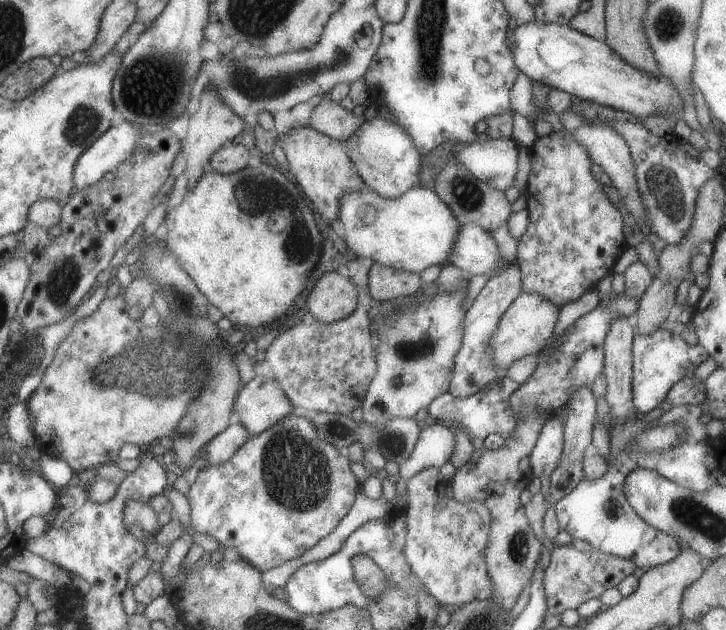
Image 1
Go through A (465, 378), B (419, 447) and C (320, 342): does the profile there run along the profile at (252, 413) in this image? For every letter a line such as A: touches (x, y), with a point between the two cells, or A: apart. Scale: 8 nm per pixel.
A: apart
B: apart
C: touches (282, 391)

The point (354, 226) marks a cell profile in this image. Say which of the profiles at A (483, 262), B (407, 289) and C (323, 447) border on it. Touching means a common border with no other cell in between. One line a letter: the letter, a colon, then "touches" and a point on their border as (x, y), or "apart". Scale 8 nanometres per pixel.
A: touches (451, 244)
B: touches (395, 267)
C: apart

